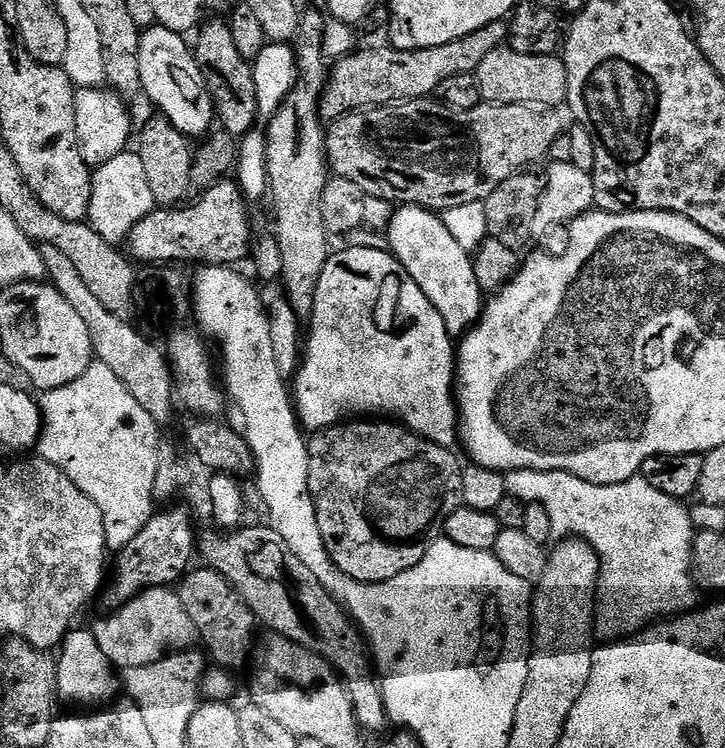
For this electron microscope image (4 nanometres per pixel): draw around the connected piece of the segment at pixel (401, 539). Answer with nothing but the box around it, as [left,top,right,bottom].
[308,422,462,584]

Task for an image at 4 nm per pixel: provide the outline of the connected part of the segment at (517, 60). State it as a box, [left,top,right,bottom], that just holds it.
[474,46,568,110]

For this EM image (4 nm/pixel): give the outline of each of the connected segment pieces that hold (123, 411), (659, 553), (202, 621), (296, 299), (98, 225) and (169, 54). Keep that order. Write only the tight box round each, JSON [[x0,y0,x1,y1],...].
[[38,362,162,533],[504,470,698,642],[178,566,258,670],[265,11,330,318],[87,150,158,245],[138,26,214,137]]

